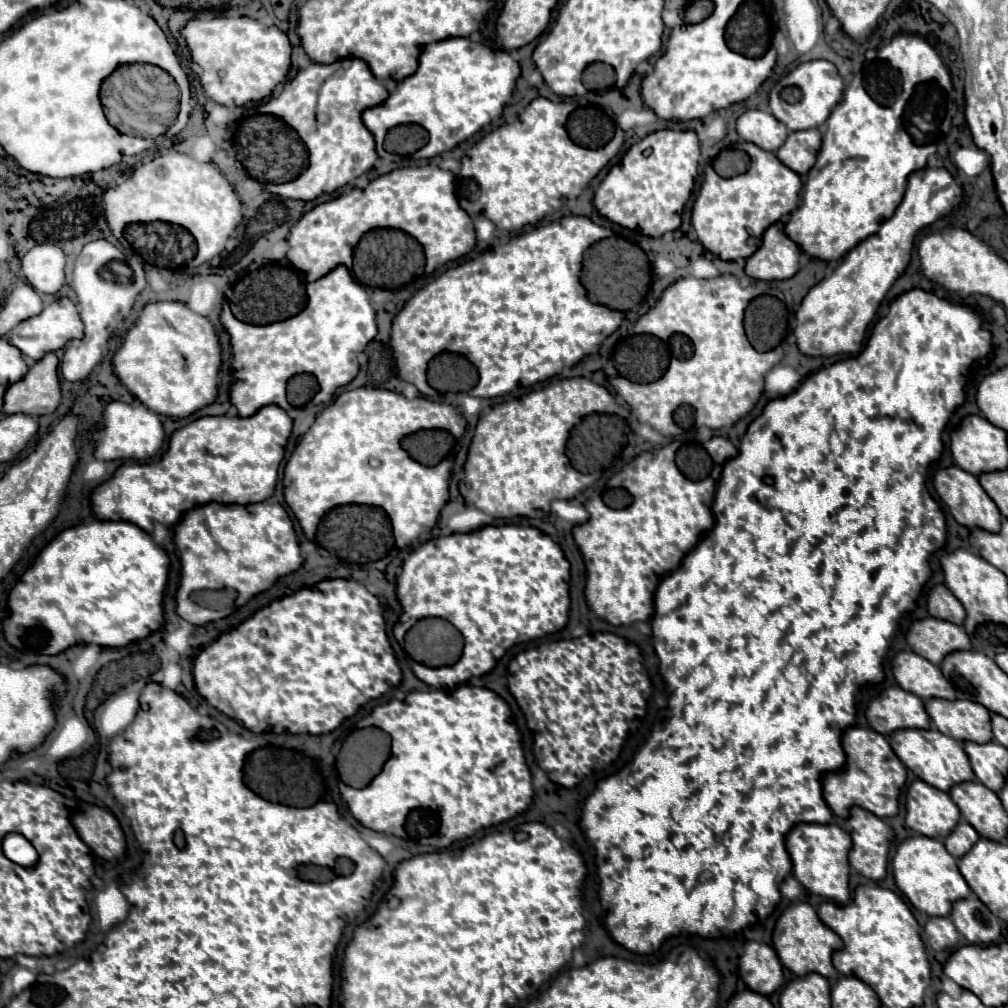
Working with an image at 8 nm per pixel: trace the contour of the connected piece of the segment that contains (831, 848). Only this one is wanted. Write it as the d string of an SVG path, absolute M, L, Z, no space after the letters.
M800 823L786 837L786 849L792 857L794 877L812 893L832 899L834 903L848 903L848 849L852 847L852 839L848 831L836 823L816 825L816 823Z

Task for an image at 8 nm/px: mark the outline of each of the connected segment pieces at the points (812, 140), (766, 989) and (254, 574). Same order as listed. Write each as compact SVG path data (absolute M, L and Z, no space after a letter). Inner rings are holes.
M818 129L808 131L794 131L788 135L786 143L776 151L776 157L796 171L800 177L806 177L806 173L816 163L816 153L810 147L820 147L822 135Z
M748 941L744 945L744 953L738 959L738 971L740 979L760 995L774 993L784 981L782 963L776 951L758 941Z
M270 501L250 505L208 503L190 509L174 529L174 545L182 565L176 589L176 613L192 625L222 619L232 611L198 607L190 599L192 591L230 587L238 593L234 607L240 607L254 595L270 589L278 577L284 577L302 565L294 525L288 513L278 503Z

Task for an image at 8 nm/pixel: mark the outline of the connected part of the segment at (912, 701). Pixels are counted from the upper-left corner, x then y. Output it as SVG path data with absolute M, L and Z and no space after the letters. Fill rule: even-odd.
M898 685L878 693L868 709L866 719L872 729L882 735L890 735L896 729L928 729L930 717L924 711L924 701L914 693L900 689Z

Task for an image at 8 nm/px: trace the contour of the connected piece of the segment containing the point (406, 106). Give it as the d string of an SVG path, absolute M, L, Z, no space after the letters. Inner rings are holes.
M464 37L436 41L422 49L416 73L400 81L384 103L366 109L362 113L362 121L374 135L378 149L384 143L384 149L389 153L396 151L400 156L414 153L412 159L434 157L450 151L470 135L478 133L486 123L500 117L518 75L520 65L506 51L498 51ZM418 125L422 125L428 135Z

